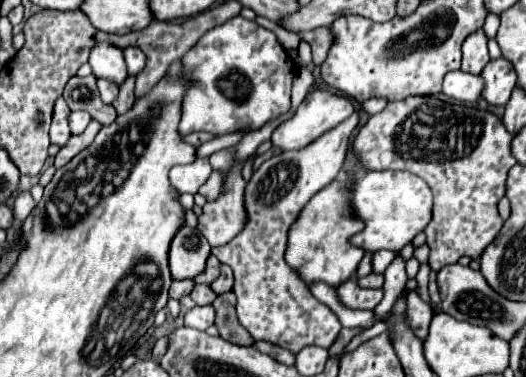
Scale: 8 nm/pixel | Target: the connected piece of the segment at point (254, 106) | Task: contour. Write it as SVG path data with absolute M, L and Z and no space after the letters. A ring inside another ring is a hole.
M235 16L221 26L211 28L181 58L185 96L181 104L179 134L215 132L229 134L237 130L257 130L265 122L279 118L291 106L291 82L295 68L277 36L255 20Z

